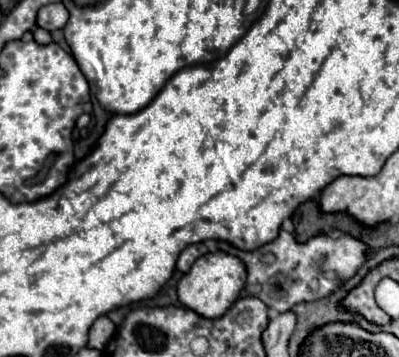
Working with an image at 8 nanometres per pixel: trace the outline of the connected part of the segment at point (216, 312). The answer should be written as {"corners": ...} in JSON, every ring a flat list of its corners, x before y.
{"corners":[[223,252,207,254,201,256,181,278,181,282,177,284,177,296,185,308,201,314,203,318,221,318,221,314,225,314,229,306,233,306,233,302,239,298,239,292,245,286,245,278,245,266,239,258,227,256]]}

